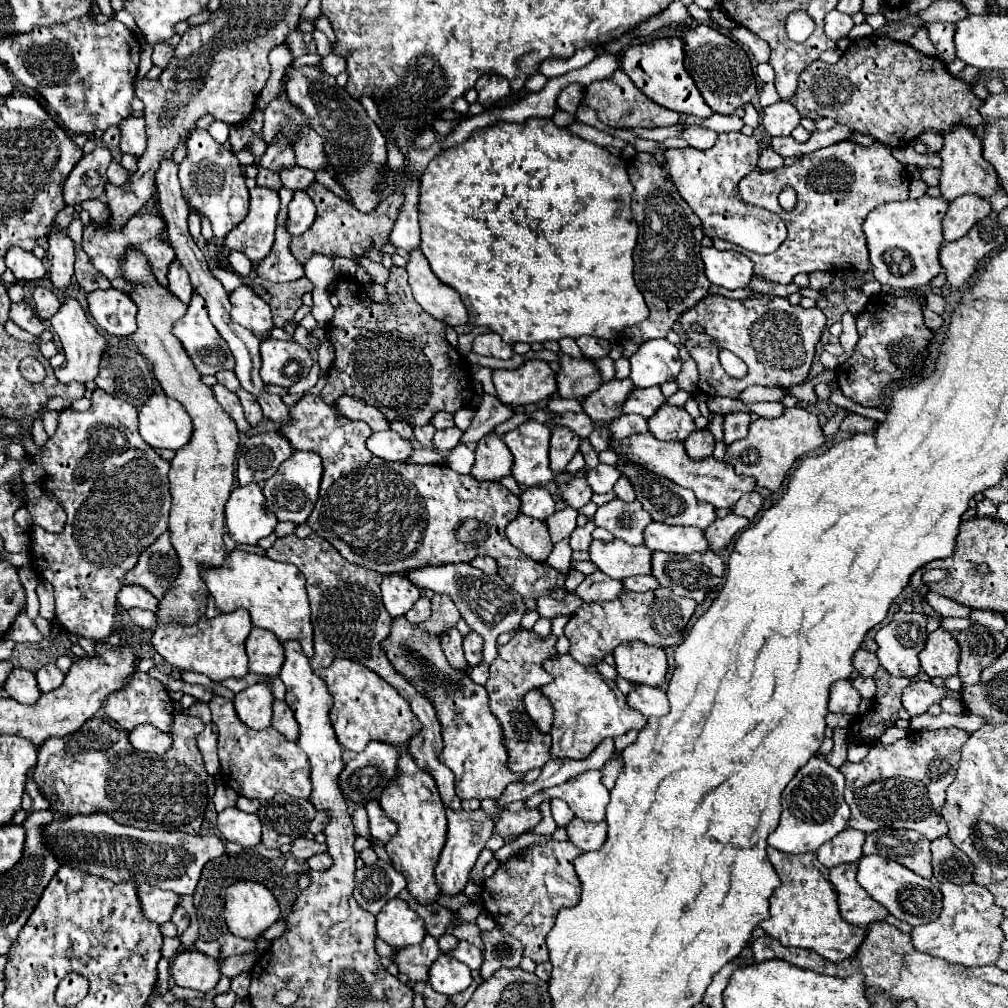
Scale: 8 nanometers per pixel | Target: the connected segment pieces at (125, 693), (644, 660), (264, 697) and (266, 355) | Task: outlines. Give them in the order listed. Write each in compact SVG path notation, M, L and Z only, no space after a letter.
M134 672L126 686L112 692L106 698L106 706L104 706L106 716L118 724L124 732L132 732L132 728L140 726L140 724L152 724L162 732L170 732L170 724L172 724L172 716L174 716L174 702L168 694L168 690L154 678L150 678L148 674L142 672Z
M644 642L620 644L614 650L614 660L618 674L624 680L648 686L662 686L666 682L668 662L662 648L648 646Z
M254 684L238 692L234 698L238 718L252 730L264 730L272 720L274 696L266 684Z
M264 340L260 344L262 370L260 376L266 384L292 386L296 380L308 376L312 368L312 356L308 350L296 342Z

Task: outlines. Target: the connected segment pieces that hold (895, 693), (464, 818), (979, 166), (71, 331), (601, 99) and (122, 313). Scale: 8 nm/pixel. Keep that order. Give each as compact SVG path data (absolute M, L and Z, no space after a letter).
M882 666L876 670L874 674L878 692L874 698L874 706L868 714L862 716L860 722L854 722L850 726L852 738L856 740L866 740L866 742L874 742L882 736L882 732L892 726L896 722L896 712L902 708L900 696L902 690L910 684L908 678L896 678L890 676Z
M482 809L475 812L448 810L446 816L448 816L448 838L446 838L446 846L442 848L440 860L436 864L434 876L436 876L436 884L440 888L440 894L456 896L466 888L470 870L472 870L478 854L486 846L488 838L494 834L494 822Z
M956 126L950 134L946 134L944 148L940 150L940 158L942 158L940 190L942 190L944 200L952 202L964 194L974 194L988 200L1000 188L1000 180L996 178L996 172L982 158L982 142L976 138L974 130L968 130L966 126Z
M68 300L64 306L60 306L60 310L50 318L52 330L58 334L62 348L64 348L64 356L66 362L56 368L56 378L64 384L70 382L88 382L94 380L98 374L98 364L100 364L100 354L106 350L106 338L102 334L98 334L98 330L88 322L82 306L76 300Z
M616 70L612 74L612 78L608 78L608 80L592 82L586 88L582 104L596 110L598 120L608 126L614 126L614 128L660 128L660 126L674 126L682 120L682 114L662 108L660 104L656 104L648 96L644 96L622 70Z
M116 288L90 292L88 310L96 324L112 336L130 336L136 330L136 304Z

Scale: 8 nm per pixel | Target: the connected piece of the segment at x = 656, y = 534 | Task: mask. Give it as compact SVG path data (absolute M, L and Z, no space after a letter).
M652 522L644 530L644 544L654 552L670 552L670 554L692 554L706 552L708 540L702 530L688 526L668 526L662 522Z

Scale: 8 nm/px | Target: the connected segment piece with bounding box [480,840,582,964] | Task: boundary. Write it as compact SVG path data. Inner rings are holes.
M568 840L530 844L526 846L526 852L500 862L494 876L484 882L480 898L486 912L490 912L490 916L502 926L504 932L522 942L524 956L532 958L536 964L548 960L544 934L552 930L558 910L564 906L574 906L580 900L580 880L572 864L574 858L580 854L582 850L572 846L572 842Z

